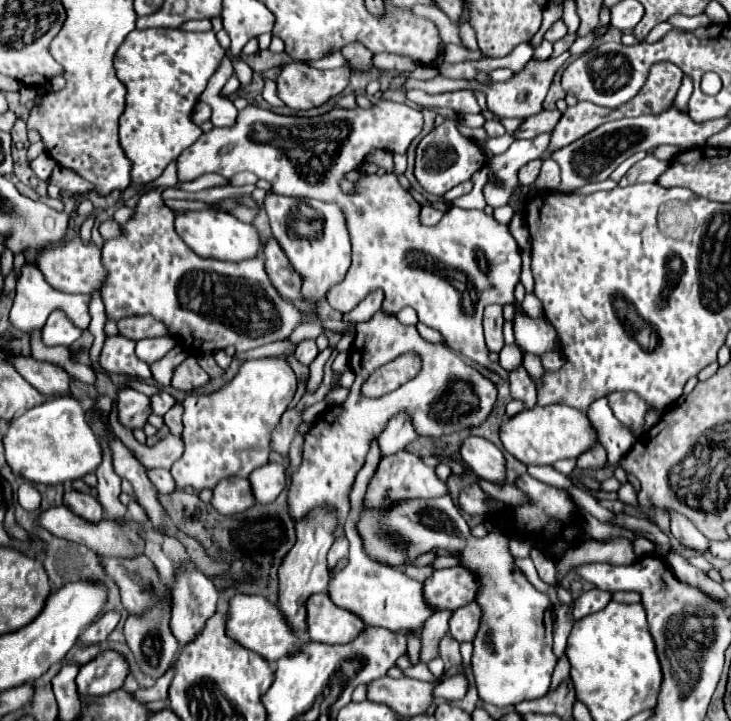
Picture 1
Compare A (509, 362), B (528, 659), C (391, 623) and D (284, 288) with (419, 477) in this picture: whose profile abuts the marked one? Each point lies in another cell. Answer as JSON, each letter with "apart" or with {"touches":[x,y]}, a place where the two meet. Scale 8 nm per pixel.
{"A":"apart","B":{"touches":[414,498]},"C":{"touches":[369,482]},"D":"apart"}

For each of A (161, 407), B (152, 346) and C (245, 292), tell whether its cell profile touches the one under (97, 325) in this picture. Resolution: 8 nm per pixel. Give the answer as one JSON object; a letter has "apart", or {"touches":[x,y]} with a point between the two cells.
{"A":"apart","B":"apart","C":{"touches":[104,305]}}

